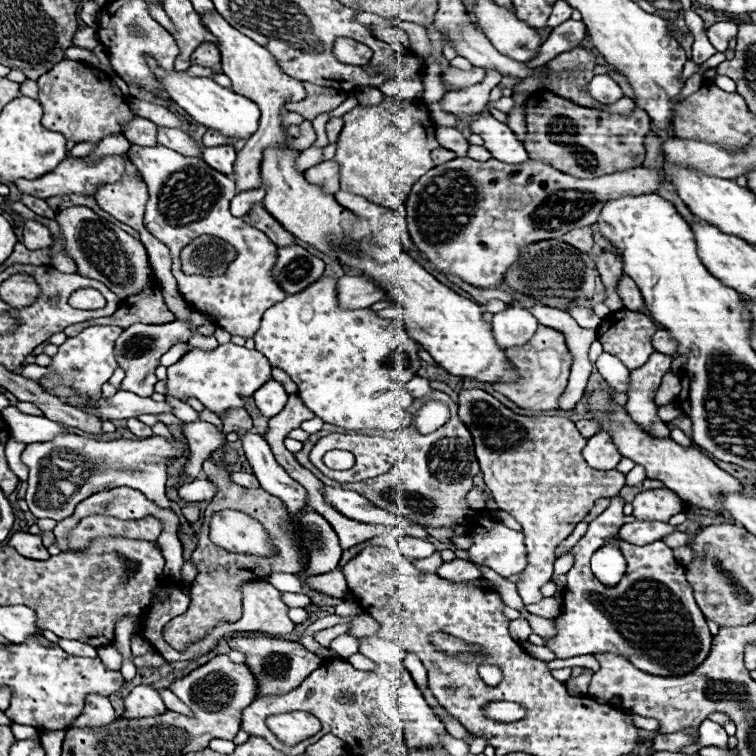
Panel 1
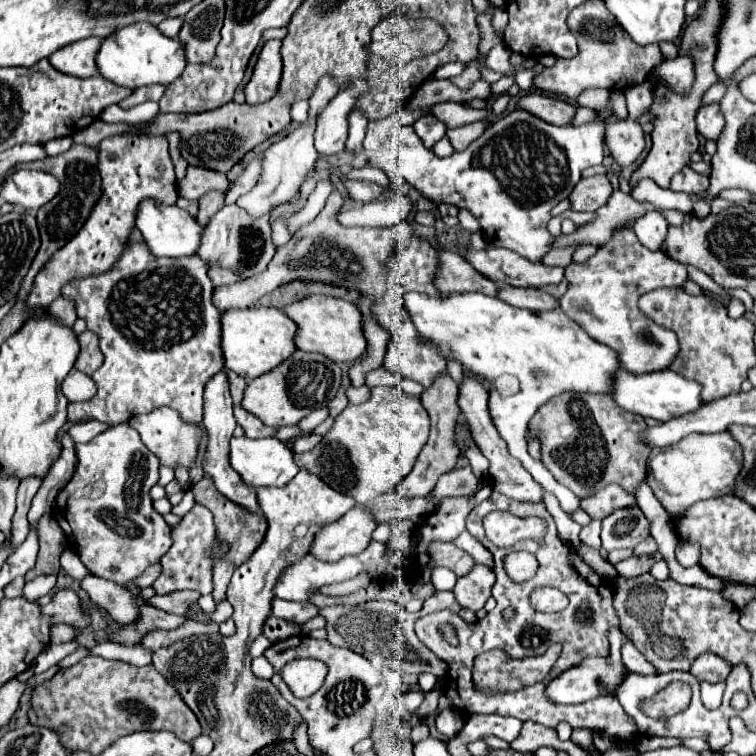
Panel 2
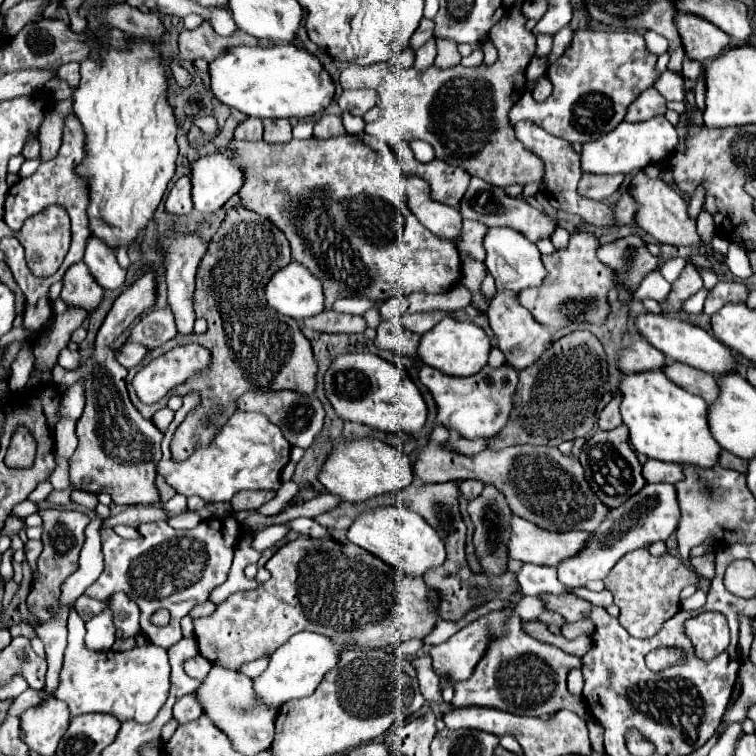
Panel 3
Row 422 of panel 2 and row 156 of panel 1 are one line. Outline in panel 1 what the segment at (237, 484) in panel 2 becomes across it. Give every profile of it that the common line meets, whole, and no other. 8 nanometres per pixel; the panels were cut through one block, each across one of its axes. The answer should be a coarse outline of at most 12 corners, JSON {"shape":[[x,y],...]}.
{"shape":[[232,146],[204,148],[202,158],[230,174],[236,160]]}

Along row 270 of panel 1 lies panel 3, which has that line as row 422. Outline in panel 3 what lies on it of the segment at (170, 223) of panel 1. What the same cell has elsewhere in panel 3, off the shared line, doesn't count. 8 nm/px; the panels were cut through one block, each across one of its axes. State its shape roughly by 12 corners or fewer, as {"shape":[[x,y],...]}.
{"shape":[[236,412],[208,446],[174,462],[162,440],[158,474],[184,496],[230,502],[278,490],[290,444],[258,412]]}

